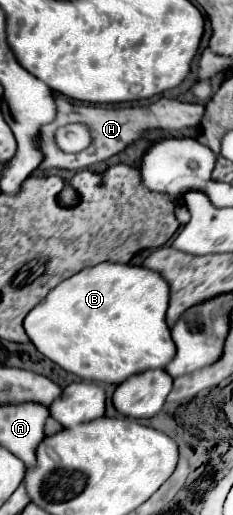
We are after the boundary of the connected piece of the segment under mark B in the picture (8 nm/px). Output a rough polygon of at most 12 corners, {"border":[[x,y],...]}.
{"border":[[99,263],[25,317],[65,371],[119,385],[175,357],[157,271]]}

